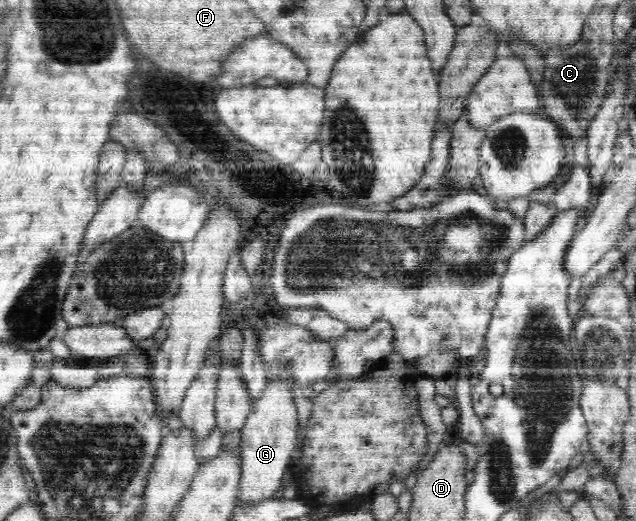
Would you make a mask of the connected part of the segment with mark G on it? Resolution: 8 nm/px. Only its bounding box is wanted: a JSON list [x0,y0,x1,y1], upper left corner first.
[237,380,299,505]

